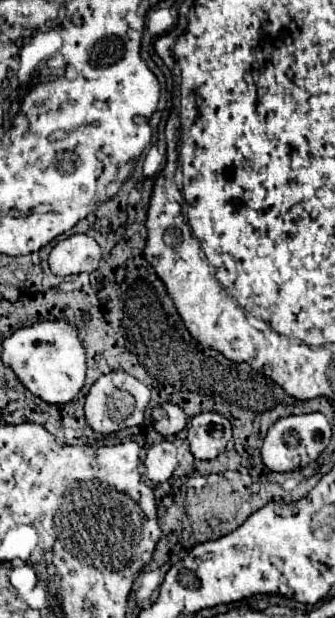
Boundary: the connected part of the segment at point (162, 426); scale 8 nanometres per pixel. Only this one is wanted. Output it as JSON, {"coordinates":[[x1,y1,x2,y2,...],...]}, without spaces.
{"coordinates":[[159,404,157,408,153,408,153,428,163,436,175,436,179,434,187,424,187,416,183,414,183,410,175,404]]}

